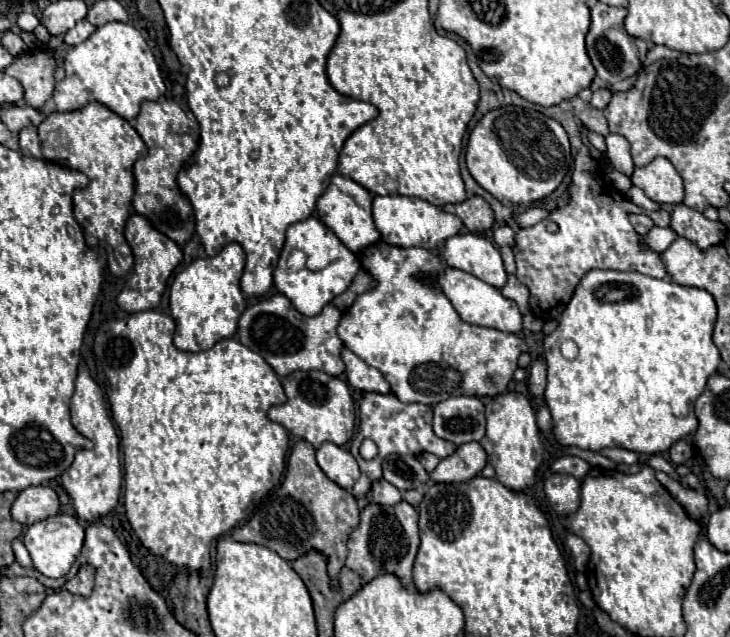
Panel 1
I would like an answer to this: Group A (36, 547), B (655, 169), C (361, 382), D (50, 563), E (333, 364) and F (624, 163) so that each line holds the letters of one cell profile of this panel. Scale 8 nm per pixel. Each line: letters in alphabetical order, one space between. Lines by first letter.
A D
B
C
E
F

